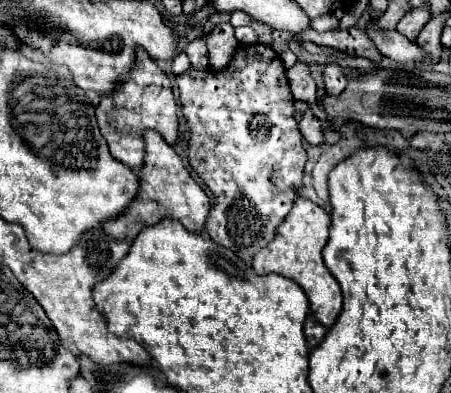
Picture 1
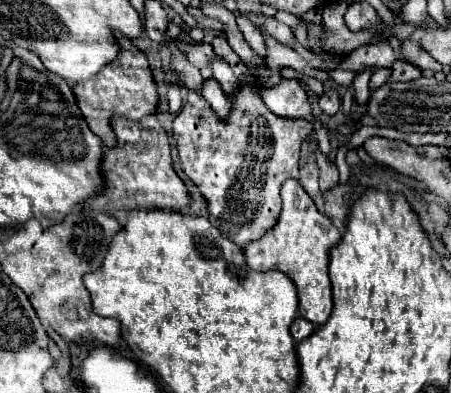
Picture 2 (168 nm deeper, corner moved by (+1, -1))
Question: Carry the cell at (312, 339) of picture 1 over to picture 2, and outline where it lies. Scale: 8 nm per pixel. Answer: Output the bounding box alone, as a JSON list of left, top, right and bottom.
[290,317,314,343]

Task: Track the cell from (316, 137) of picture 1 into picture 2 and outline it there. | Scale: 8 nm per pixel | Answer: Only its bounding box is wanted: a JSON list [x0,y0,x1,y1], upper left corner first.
[316,151,338,193]

